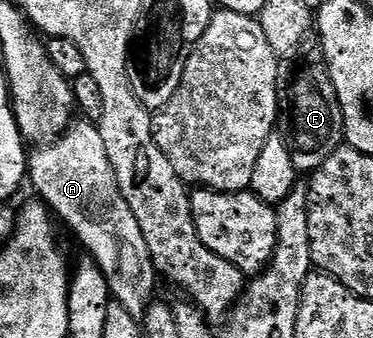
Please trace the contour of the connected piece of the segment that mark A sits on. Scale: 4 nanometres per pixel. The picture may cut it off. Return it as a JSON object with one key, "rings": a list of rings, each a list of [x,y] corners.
{"rings":[[[38,70],[35,83],[29,87],[30,93],[47,95],[35,103],[35,116],[30,116],[29,128],[22,134],[24,140],[35,144],[29,155],[29,183],[35,186],[35,191],[56,216],[59,215],[71,226],[72,231],[81,242],[87,246],[92,255],[94,266],[98,267],[108,283],[110,298],[120,303],[136,321],[142,320],[147,314],[152,302],[151,294],[155,291],[155,275],[157,279],[157,264],[151,260],[151,246],[141,233],[141,225],[137,225],[137,217],[133,217],[133,209],[129,209],[127,199],[121,193],[115,170],[106,156],[102,133],[94,122],[79,123],[71,132],[65,135],[69,120],[75,109],[75,95],[70,87],[68,78],[60,73],[47,74]]]}

